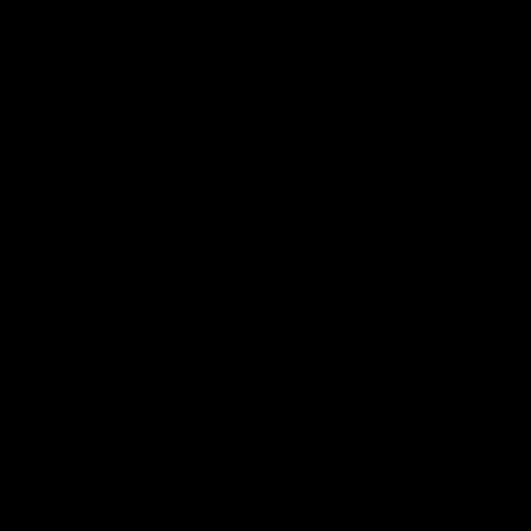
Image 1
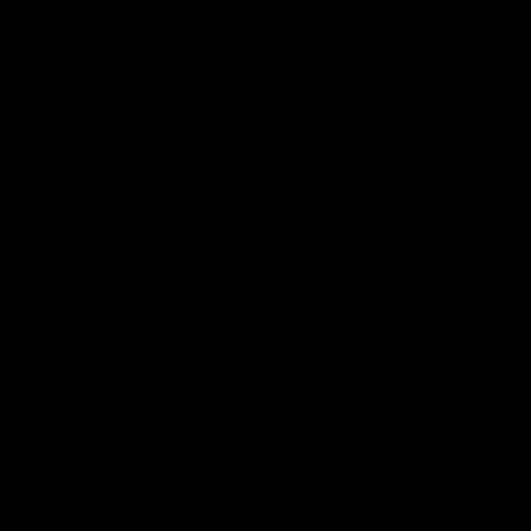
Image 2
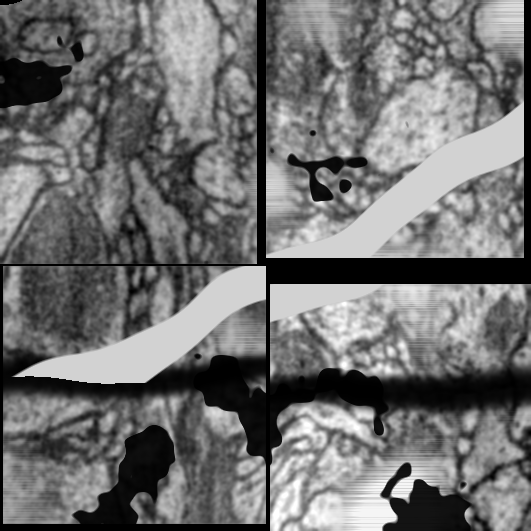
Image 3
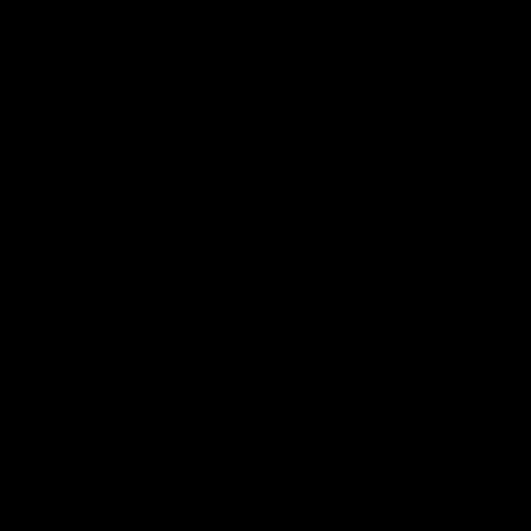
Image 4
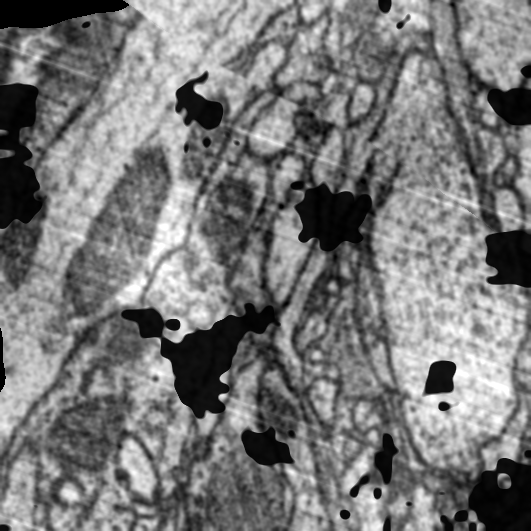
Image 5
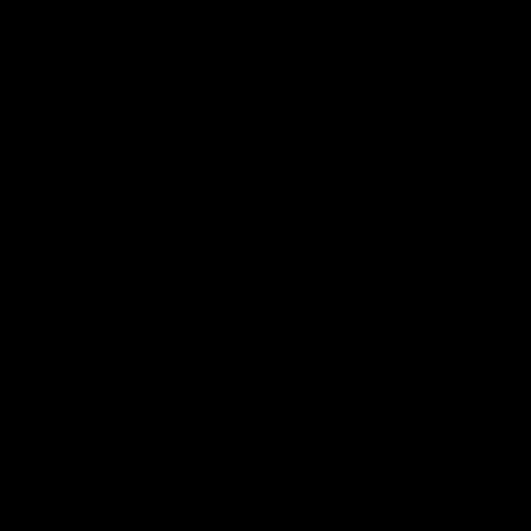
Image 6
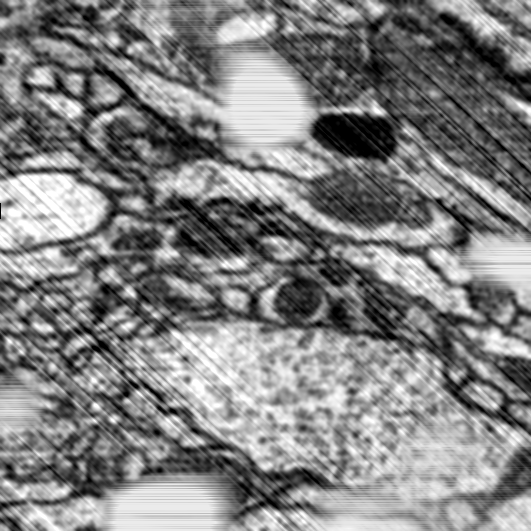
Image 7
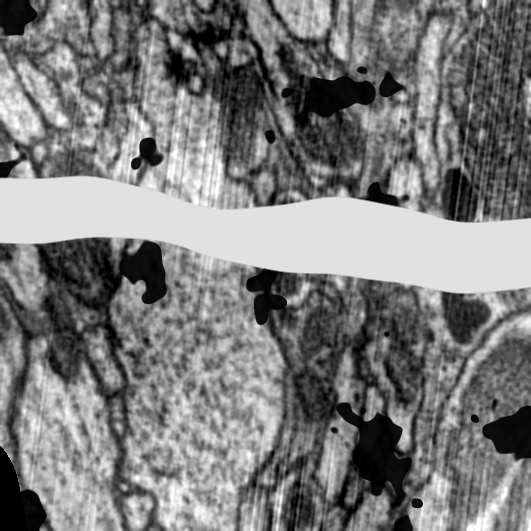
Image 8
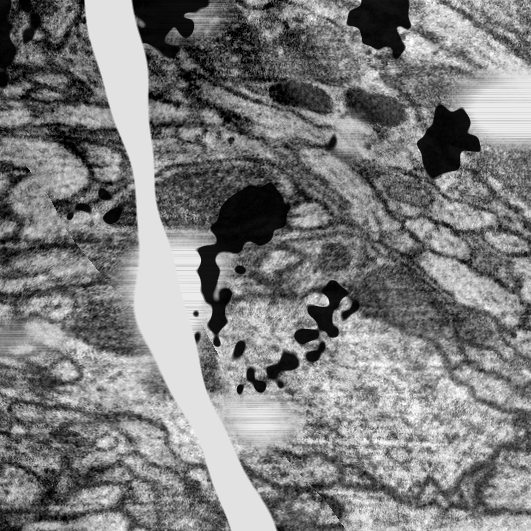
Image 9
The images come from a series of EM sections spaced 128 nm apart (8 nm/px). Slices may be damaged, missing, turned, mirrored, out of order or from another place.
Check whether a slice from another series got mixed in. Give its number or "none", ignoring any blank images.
3

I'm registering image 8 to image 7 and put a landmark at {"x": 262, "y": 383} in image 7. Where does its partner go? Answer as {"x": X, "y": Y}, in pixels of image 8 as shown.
{"x": 193, "y": 267}

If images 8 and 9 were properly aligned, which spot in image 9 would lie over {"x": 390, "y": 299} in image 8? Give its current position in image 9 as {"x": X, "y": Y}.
{"x": 332, "y": 170}

